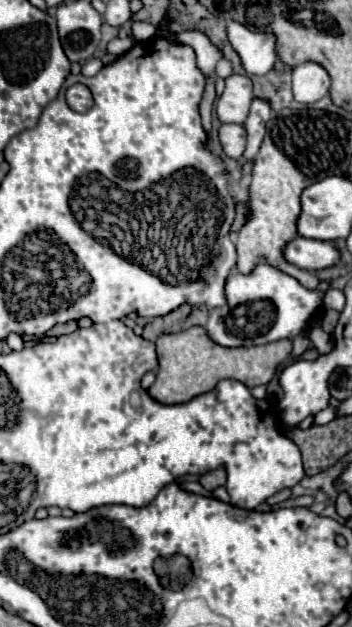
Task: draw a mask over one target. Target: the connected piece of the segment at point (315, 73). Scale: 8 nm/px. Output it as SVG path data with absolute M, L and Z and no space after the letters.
M304 62L292 72L292 92L296 102L316 102L330 90L330 76L322 66Z

